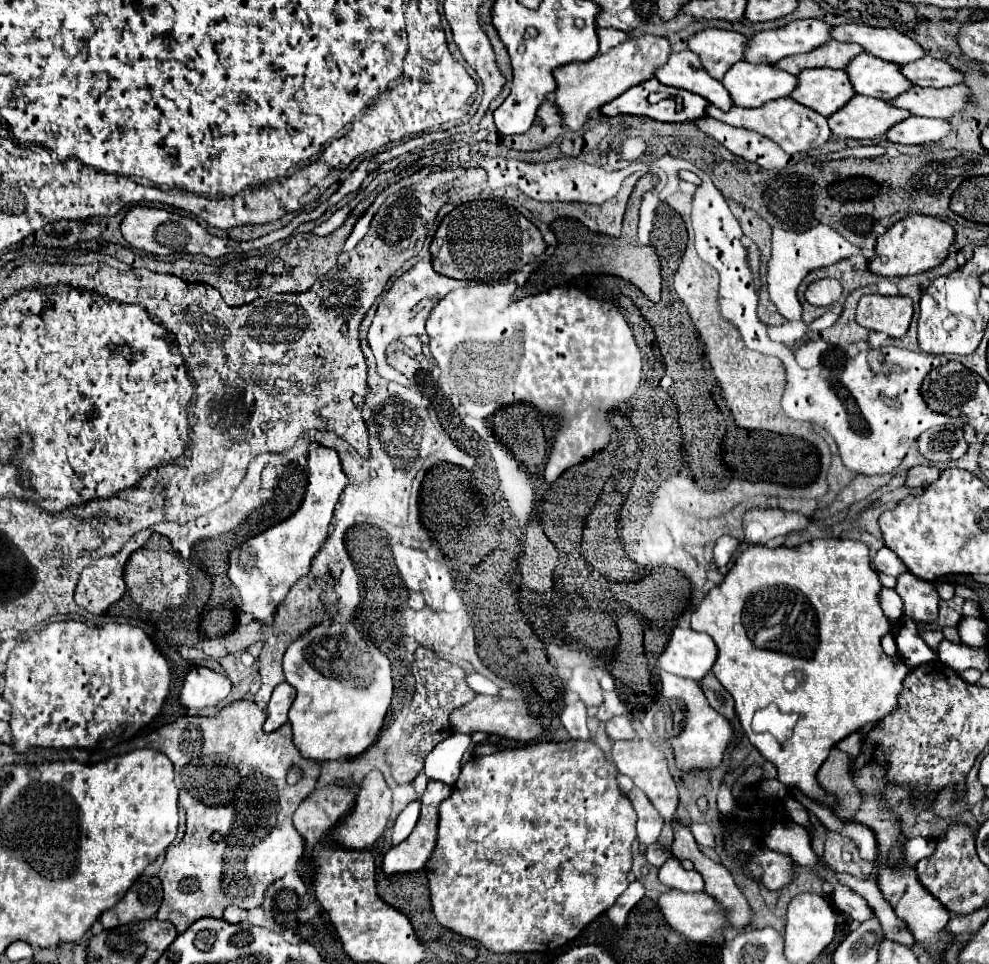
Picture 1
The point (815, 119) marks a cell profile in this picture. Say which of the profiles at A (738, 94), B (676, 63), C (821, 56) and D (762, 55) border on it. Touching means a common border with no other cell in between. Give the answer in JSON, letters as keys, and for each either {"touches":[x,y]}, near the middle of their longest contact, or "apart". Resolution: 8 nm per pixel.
{"A":{"touches":[762,104]},"B":{"touches":[720,108]},"C":"apart","D":"apart"}

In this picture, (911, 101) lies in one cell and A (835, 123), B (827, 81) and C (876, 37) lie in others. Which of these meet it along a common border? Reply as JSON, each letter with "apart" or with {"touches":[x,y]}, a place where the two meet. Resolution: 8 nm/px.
{"A":{"touches":[900,108]},"B":"apart","C":"apart"}

